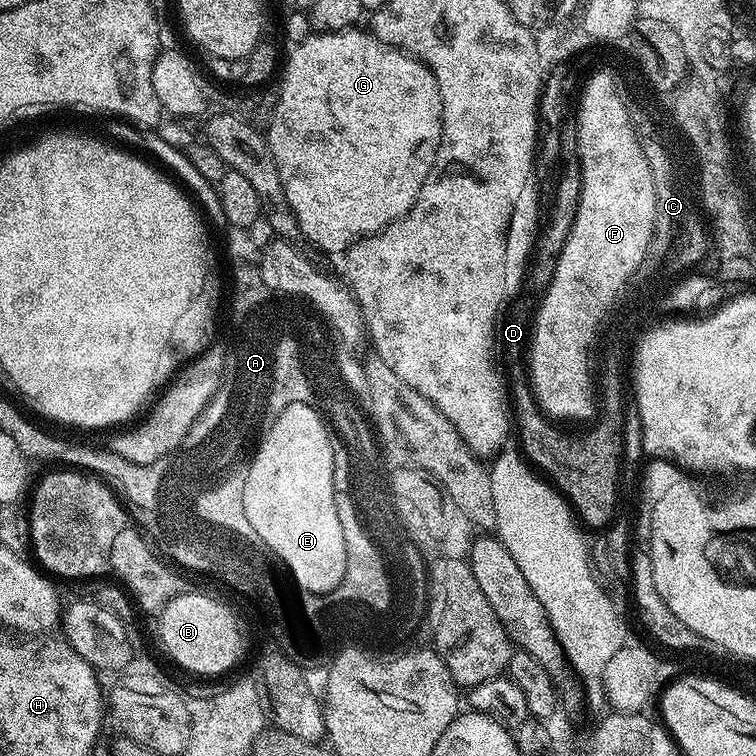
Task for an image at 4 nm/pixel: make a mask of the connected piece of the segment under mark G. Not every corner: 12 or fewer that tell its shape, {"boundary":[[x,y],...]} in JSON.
{"boundary":[[363,27],[291,49],[266,139],[299,235],[414,206],[440,86]]}

